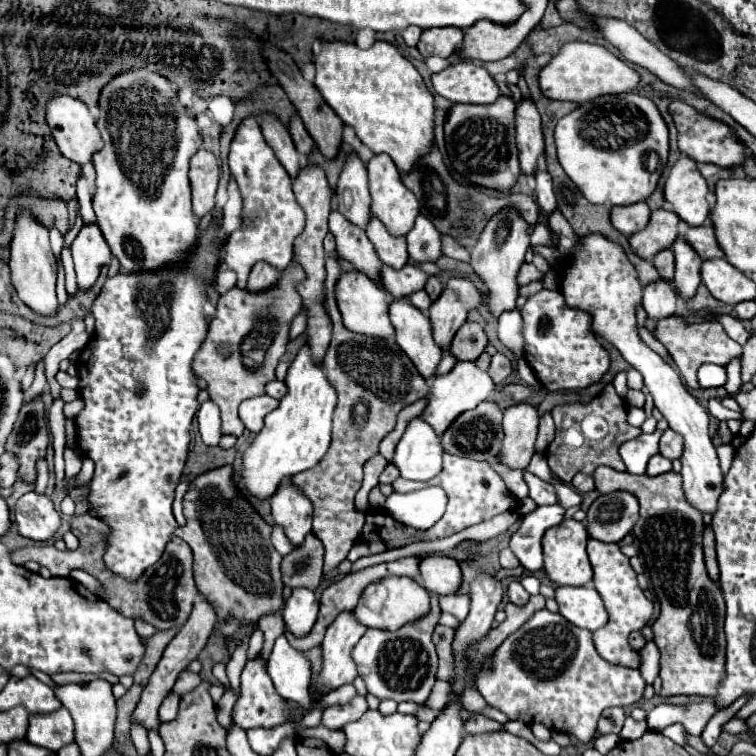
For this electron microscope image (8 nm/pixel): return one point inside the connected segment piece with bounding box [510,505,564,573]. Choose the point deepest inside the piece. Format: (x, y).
(525, 543)

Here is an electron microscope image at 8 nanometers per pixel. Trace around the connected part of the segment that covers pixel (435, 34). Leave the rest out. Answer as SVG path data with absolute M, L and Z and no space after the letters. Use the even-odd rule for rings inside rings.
M428 29L422 31L422 37L418 41L418 51L422 57L438 55L438 57L450 57L462 41L462 29Z

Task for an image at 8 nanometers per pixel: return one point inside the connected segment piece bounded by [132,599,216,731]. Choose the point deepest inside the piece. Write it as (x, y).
(191, 639)

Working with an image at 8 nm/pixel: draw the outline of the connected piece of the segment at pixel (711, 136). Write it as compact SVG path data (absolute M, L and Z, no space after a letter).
M682 101L670 103L668 111L678 129L680 153L686 153L690 159L694 159L698 163L714 163L718 167L734 167L734 165L744 163L744 147L734 139L734 135L730 135L728 127L724 123L700 115L698 111L694 111L690 105L686 105Z

